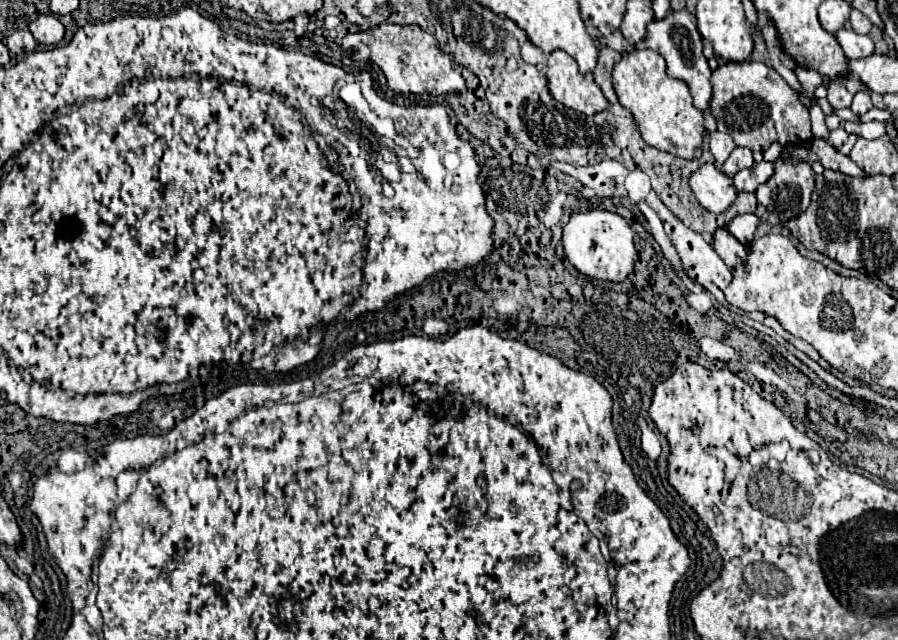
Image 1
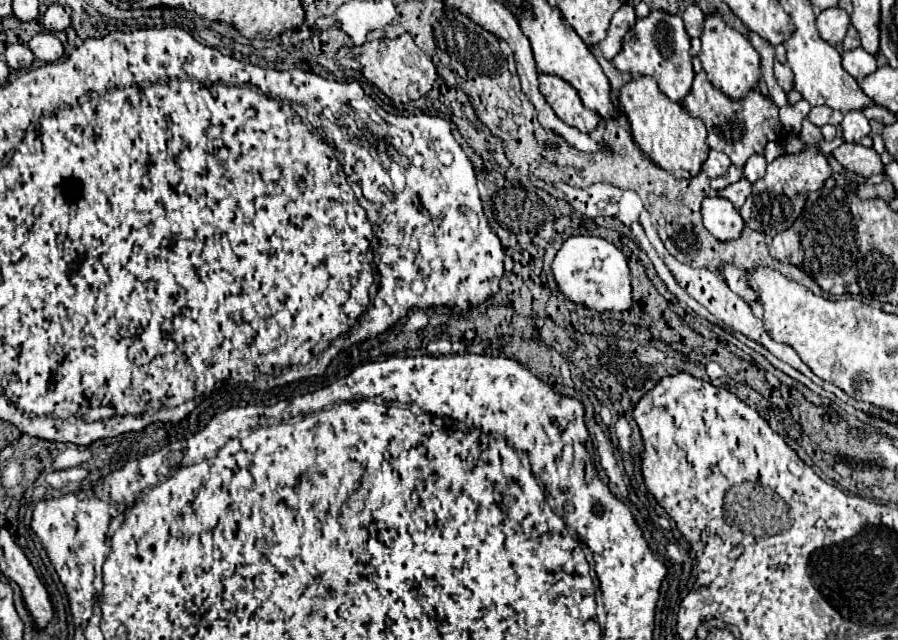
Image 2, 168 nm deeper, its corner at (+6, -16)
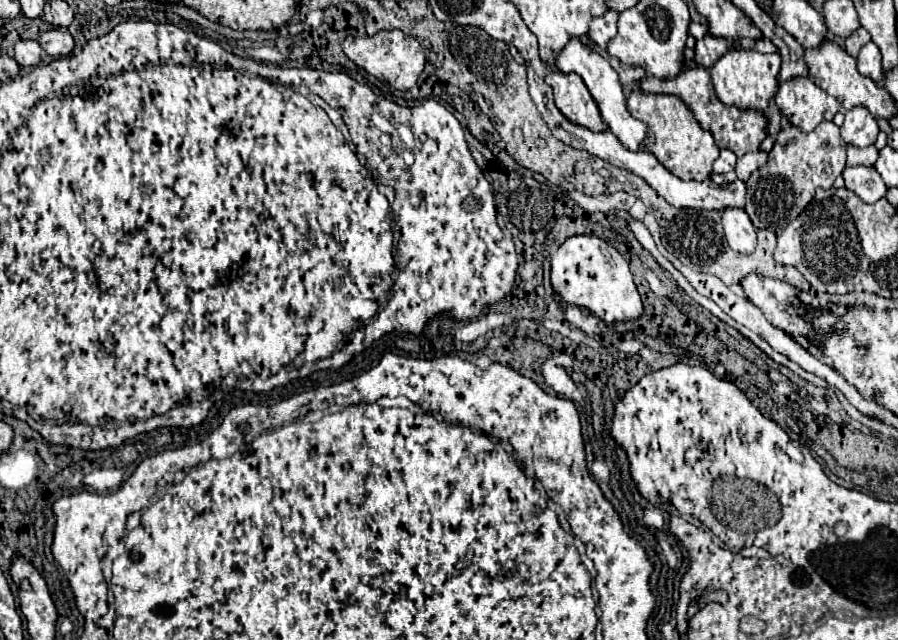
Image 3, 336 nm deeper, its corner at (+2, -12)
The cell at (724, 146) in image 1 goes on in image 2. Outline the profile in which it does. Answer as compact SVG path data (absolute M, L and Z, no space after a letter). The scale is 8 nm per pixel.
M711 150L711 152L709 152L709 156L707 156L707 160L705 160L705 164L703 164L705 172L707 172L711 178L723 176L723 174L727 172L727 168L729 168L729 166L731 166L729 156L727 156L727 154L723 154L723 152L717 152L717 150Z

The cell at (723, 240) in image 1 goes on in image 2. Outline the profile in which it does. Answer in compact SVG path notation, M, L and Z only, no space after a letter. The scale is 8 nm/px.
M723 264L721 274L723 274L727 286L729 286L735 294L739 294L745 302L753 302L753 300L755 300L755 292L751 292L751 290L747 288L747 274L745 274L743 270L735 268L733 264Z

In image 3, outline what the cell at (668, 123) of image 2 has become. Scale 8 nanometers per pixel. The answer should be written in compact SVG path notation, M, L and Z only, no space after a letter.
M635 90L627 100L631 116L643 120L649 126L645 148L655 154L655 158L681 180L703 182L713 172L713 162L719 158L719 148L713 136L703 130L697 120L691 116L691 110L675 96L647 94Z

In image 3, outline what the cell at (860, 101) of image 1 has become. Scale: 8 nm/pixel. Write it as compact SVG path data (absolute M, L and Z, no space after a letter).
M857 106L845 112L845 122L841 126L841 138L857 148L871 146L879 134L877 120L867 112L867 108Z

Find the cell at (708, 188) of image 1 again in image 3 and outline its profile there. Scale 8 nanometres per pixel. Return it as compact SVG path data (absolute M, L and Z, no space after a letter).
M725 208L721 214L729 246L739 254L751 254L757 248L757 236L747 212L741 208Z

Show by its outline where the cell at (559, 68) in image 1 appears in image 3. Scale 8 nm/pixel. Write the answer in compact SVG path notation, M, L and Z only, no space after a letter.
M551 70L545 76L545 82L553 88L555 104L569 122L585 126L591 132L607 130L607 124L603 124L603 118L599 116L599 108L593 96L589 94L587 86L583 84L581 76Z

